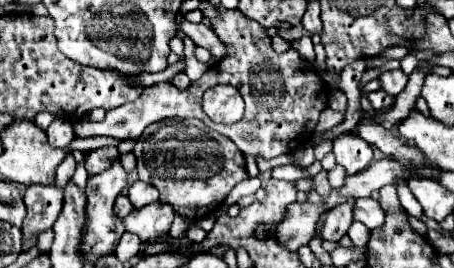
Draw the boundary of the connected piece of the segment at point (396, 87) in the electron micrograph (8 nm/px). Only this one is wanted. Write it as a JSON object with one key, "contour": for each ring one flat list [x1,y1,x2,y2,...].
{"contour":[[399,68,399,70,389,70,389,72,383,72,383,74,379,76,379,80,381,80,383,90,385,90,387,94,397,96,397,94,401,94,401,92,405,90,409,76,407,76,407,74]]}

